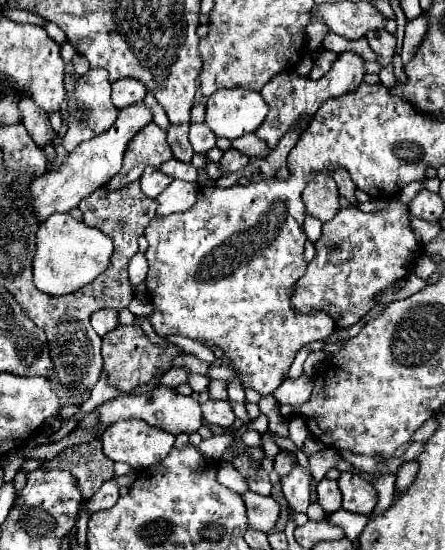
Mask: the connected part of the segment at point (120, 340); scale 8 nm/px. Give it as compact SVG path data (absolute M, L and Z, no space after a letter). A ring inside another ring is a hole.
M119 325L103 337L103 369L113 387L129 393L139 385L149 383L155 375L171 369L171 359L181 351L175 345L153 345L139 325Z

